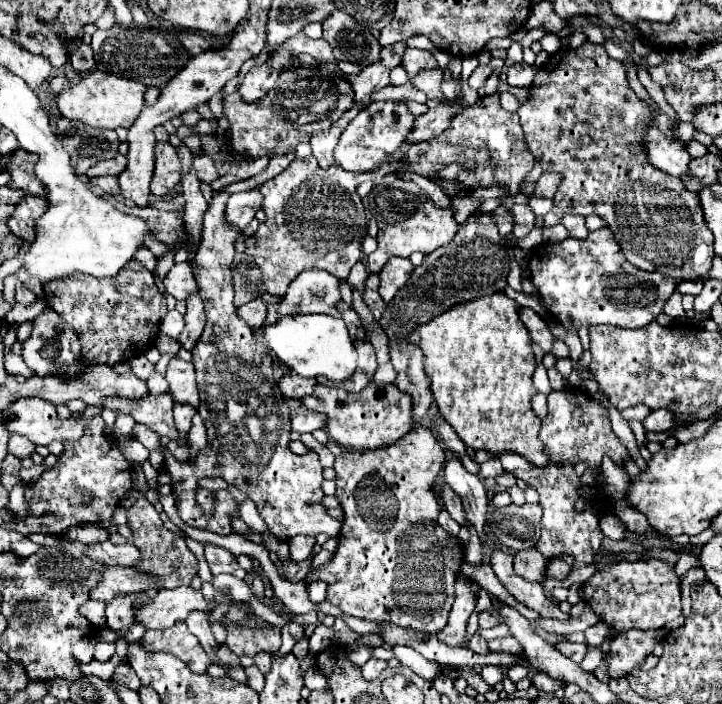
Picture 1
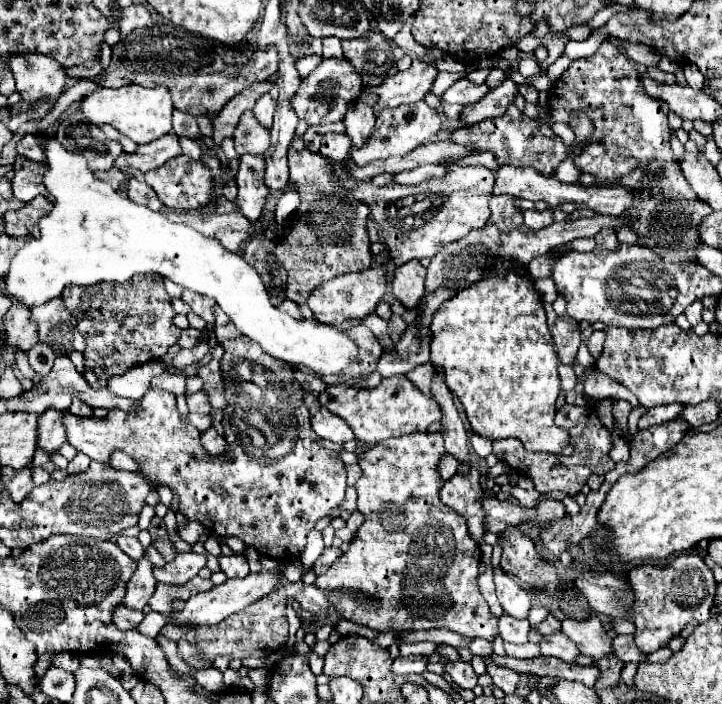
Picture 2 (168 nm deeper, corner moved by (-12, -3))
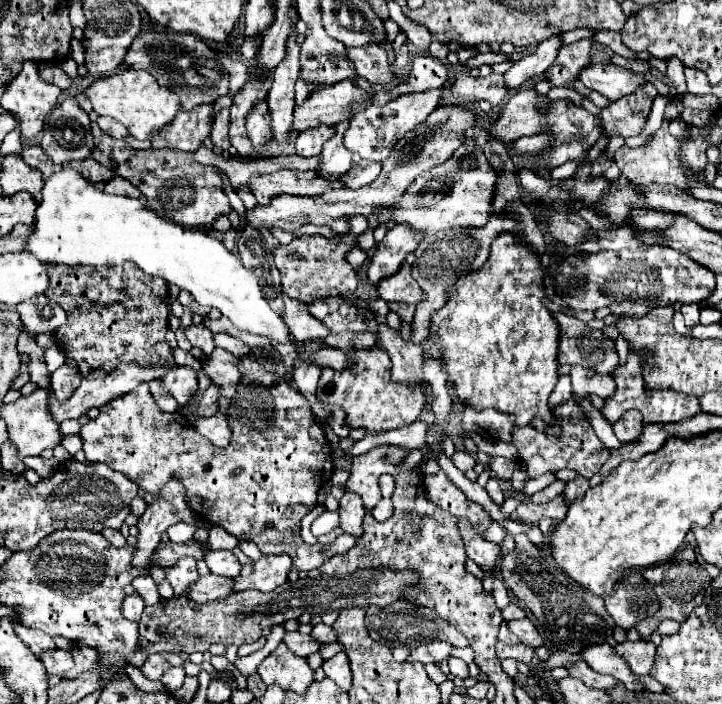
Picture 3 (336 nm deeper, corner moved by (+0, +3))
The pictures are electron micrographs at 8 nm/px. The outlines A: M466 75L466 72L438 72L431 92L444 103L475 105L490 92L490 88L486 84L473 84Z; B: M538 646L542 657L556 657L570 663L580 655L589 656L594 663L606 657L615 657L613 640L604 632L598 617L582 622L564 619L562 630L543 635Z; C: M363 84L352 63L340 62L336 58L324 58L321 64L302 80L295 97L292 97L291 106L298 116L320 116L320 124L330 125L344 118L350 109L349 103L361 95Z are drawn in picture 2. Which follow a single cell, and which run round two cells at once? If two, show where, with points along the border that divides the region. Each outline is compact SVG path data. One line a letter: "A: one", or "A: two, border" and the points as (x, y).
A: two, border (465, 77), (458, 79), (441, 97)
B: two, border (562, 630), (577, 647), (580, 654)
C: one

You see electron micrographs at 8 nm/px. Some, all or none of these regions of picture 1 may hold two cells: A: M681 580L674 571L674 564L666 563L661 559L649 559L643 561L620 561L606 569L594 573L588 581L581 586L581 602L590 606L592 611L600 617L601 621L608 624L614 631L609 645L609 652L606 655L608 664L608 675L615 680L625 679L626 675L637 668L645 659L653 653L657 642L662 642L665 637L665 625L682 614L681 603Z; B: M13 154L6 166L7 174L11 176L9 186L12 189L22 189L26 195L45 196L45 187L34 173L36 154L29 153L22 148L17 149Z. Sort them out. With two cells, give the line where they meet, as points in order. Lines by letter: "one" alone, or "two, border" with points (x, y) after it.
A: two, border (663, 629), (628, 629), (624, 632), (615, 633)
B: one

